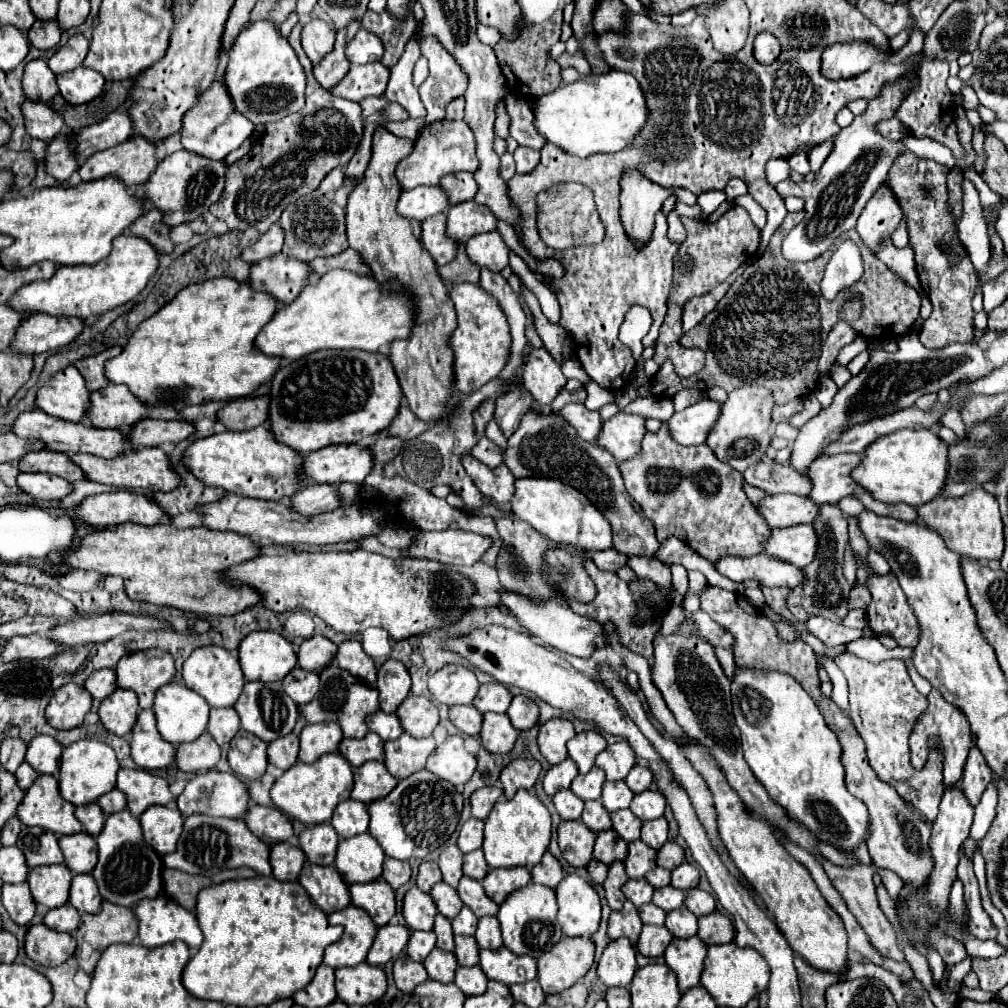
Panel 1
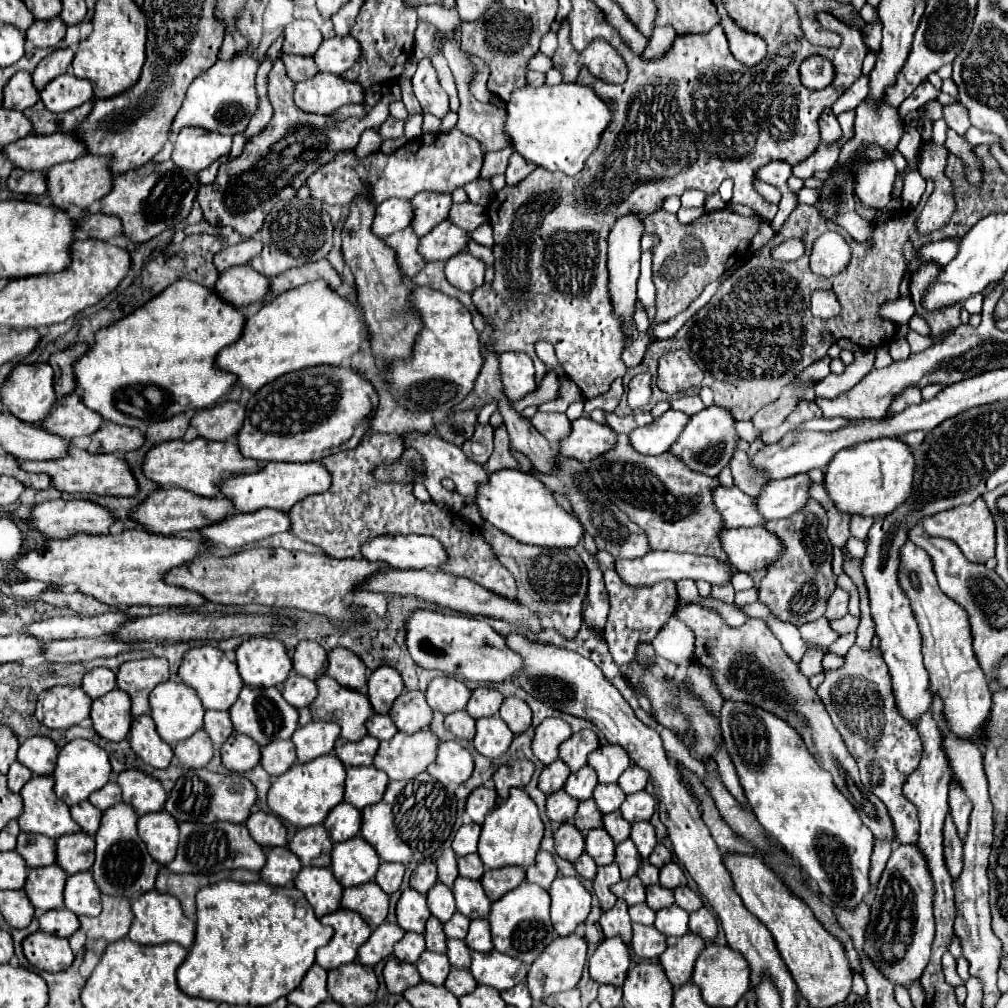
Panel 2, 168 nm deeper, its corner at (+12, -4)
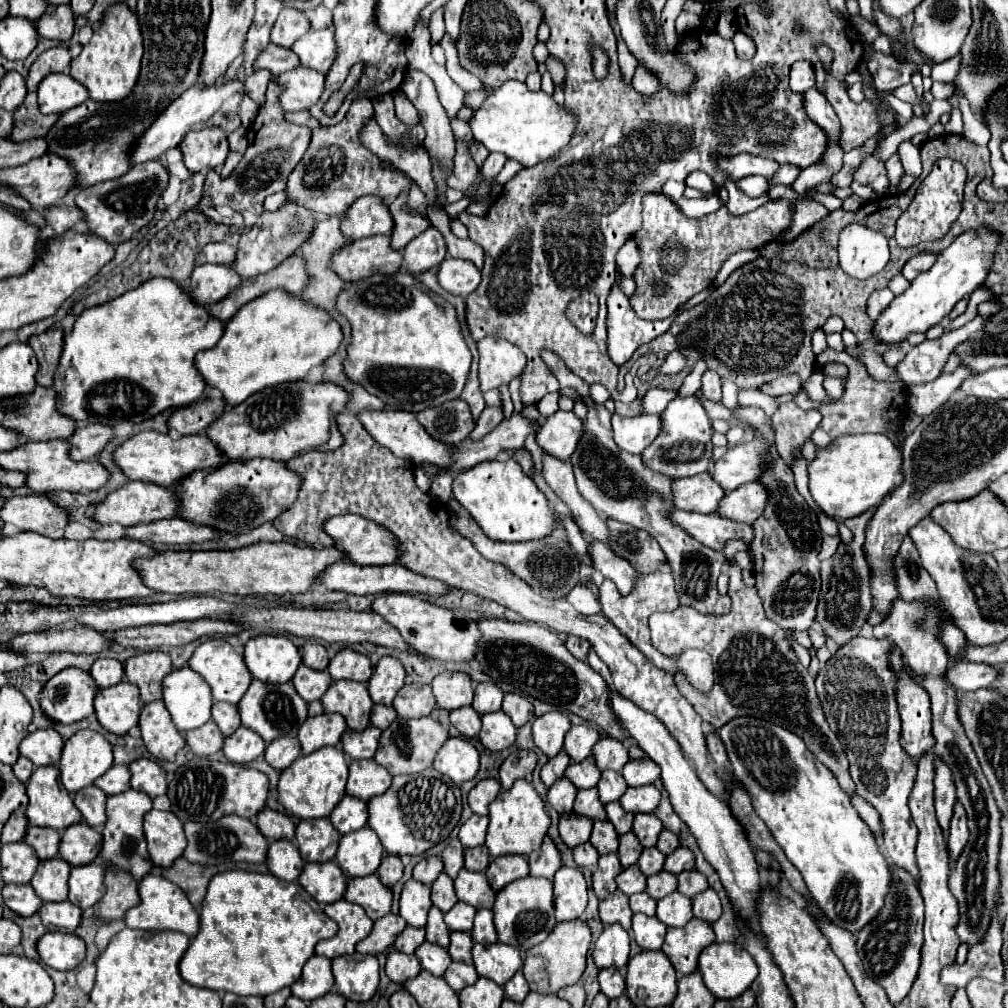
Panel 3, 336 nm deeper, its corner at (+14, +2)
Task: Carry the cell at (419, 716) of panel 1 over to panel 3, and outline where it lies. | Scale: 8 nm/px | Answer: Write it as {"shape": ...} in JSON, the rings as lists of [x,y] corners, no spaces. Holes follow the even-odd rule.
{"shape":[[[416,683],[404,685],[392,703],[398,717],[404,717],[404,719],[426,717],[434,711],[434,705],[436,701],[430,685],[416,685]]]}

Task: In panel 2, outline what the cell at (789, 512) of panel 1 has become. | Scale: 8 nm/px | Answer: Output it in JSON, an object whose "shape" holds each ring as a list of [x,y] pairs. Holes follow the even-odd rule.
{"shape":[[[716,487],[712,489],[712,501],[716,511],[722,515],[724,527],[752,527],[764,525],[752,509],[752,497],[742,493],[738,487]]]}

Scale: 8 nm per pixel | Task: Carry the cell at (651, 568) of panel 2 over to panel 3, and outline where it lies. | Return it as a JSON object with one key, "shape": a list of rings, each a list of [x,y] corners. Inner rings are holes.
{"shape":[[[590,543],[588,553],[594,561],[594,567],[608,579],[612,579],[620,591],[620,595],[628,595],[630,589],[634,589],[634,583],[638,581],[638,577],[642,573],[638,573],[638,569],[628,563],[626,559],[622,559],[620,555],[616,555],[610,547],[606,547],[604,543]]]}

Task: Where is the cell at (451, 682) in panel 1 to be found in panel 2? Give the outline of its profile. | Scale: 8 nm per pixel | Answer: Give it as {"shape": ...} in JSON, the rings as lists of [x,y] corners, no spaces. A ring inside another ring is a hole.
{"shape":[[[436,677],[426,689],[428,705],[444,715],[462,711],[470,699],[470,689],[452,677]]]}

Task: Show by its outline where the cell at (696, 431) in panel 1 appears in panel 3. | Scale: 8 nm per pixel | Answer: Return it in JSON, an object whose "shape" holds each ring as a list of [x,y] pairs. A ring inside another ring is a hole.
{"shape":[[[612,415],[612,429],[614,441],[620,449],[630,453],[642,453],[662,431],[662,417],[660,415],[638,415],[638,417],[622,417]]]}

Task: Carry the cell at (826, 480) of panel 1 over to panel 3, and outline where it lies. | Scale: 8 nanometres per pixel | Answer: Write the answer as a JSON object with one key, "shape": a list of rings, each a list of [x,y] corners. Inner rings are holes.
{"shape":[[[754,481],[754,483],[746,483],[742,487],[726,493],[726,497],[722,499],[716,513],[726,519],[754,523],[754,519],[758,519],[758,515],[762,515],[764,507],[766,507],[766,487],[762,487],[762,483],[758,483],[758,481]]]}

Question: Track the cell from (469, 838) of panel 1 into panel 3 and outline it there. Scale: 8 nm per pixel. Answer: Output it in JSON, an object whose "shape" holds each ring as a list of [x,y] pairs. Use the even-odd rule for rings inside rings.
{"shape":[[[472,815],[472,817],[460,827],[458,839],[462,841],[464,847],[478,847],[478,845],[484,845],[486,827],[488,827],[488,817]]]}

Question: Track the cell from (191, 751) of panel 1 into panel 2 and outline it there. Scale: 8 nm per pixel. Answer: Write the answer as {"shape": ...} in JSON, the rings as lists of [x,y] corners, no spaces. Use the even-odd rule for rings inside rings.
{"shape":[[[204,729],[196,731],[192,737],[180,741],[176,747],[174,747],[174,755],[186,765],[186,767],[204,767],[212,755],[214,755],[214,749],[212,749],[212,741],[208,737],[208,733]]]}

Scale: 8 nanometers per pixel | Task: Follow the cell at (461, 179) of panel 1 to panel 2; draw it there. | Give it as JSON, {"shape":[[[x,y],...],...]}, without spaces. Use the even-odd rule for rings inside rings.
{"shape":[[[418,193],[410,199],[414,207],[414,219],[410,227],[418,237],[424,237],[428,231],[432,231],[438,223],[442,223],[448,217],[452,197],[444,193]]]}

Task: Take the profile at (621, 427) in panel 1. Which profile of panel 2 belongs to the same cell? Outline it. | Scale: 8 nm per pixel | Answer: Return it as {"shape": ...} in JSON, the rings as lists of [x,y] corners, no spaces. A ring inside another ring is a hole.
{"shape":[[[580,417],[570,423],[572,431],[560,441],[560,455],[576,459],[580,463],[592,461],[600,453],[606,453],[616,443],[616,433],[608,425],[600,425],[590,417]]]}

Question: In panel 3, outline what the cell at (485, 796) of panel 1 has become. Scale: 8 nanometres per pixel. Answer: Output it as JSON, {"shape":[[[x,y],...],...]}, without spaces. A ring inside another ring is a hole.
{"shape":[[[482,779],[476,783],[476,787],[468,793],[468,805],[476,815],[486,817],[488,805],[494,801],[494,797],[500,791],[500,783],[496,779]]]}

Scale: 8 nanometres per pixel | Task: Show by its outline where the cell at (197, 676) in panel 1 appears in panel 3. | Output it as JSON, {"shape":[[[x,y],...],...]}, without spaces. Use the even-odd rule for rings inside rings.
{"shape":[[[208,639],[202,645],[196,647],[196,651],[192,653],[188,667],[192,671],[196,671],[198,675],[202,675],[202,679],[210,685],[212,689],[212,697],[214,701],[226,701],[226,703],[238,703],[242,699],[242,695],[246,693],[252,677],[250,671],[242,659],[242,655],[224,639]]]}

